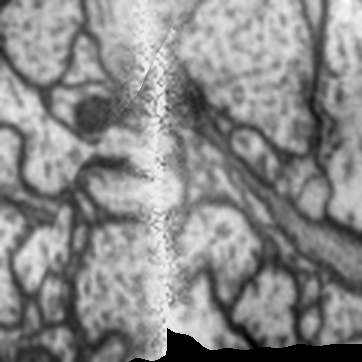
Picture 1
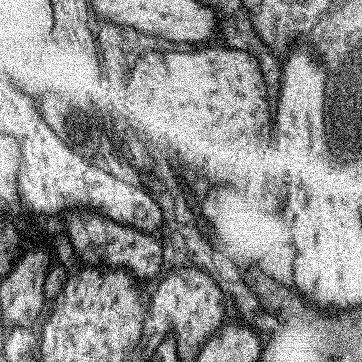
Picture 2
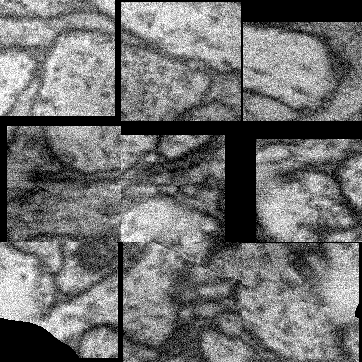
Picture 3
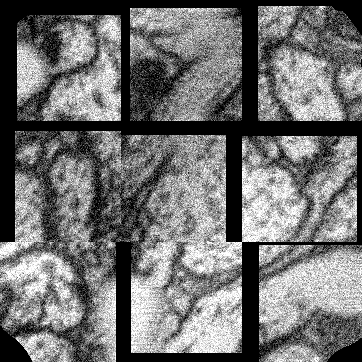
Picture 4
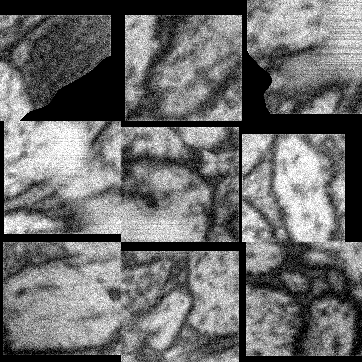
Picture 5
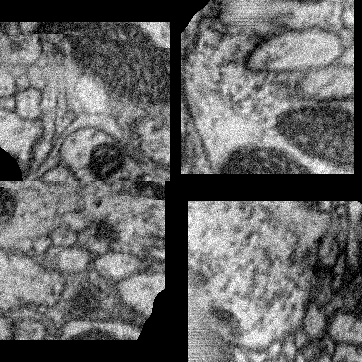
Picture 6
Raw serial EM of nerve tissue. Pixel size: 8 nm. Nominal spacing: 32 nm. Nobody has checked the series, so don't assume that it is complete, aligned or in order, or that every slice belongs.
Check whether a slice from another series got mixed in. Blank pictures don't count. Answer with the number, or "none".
6

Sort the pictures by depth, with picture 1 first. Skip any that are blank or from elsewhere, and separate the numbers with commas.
1, 2, 3, 4, 5

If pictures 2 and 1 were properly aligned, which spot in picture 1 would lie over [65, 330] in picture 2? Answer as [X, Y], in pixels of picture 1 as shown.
[96, 284]

